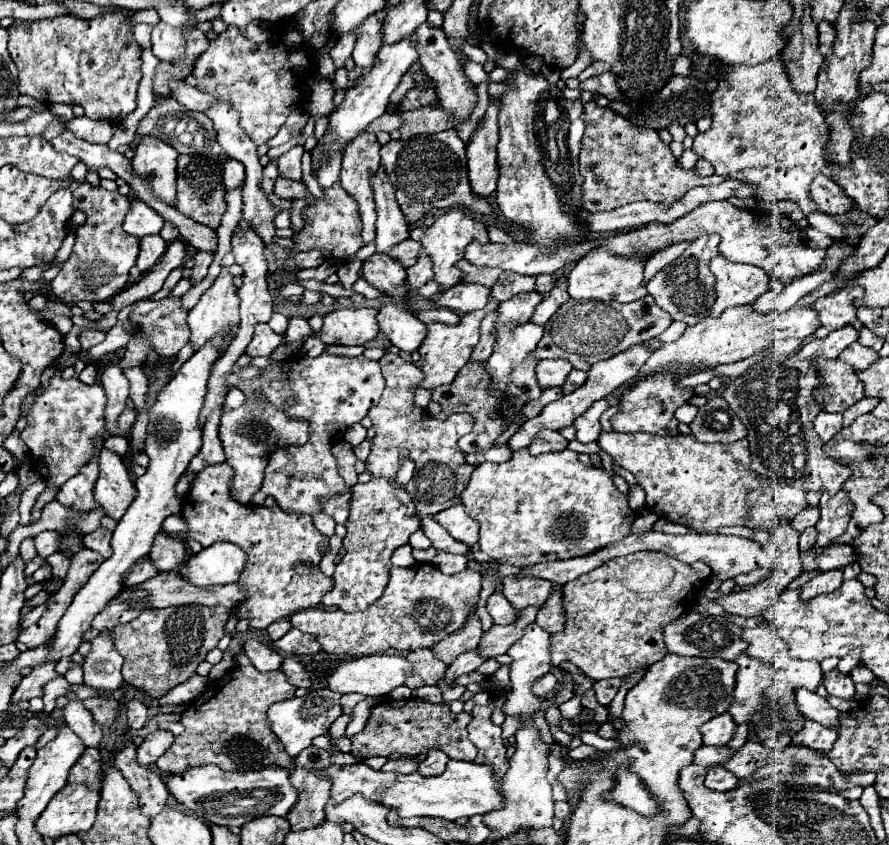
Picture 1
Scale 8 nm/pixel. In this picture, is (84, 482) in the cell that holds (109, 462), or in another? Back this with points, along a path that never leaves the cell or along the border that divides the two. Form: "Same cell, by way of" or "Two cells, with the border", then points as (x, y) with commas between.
Two cells, with the border (97, 453), (99, 455), (100, 473), (93, 493), (94, 498), (98, 501), (98, 504), (100, 504), (101, 508)

